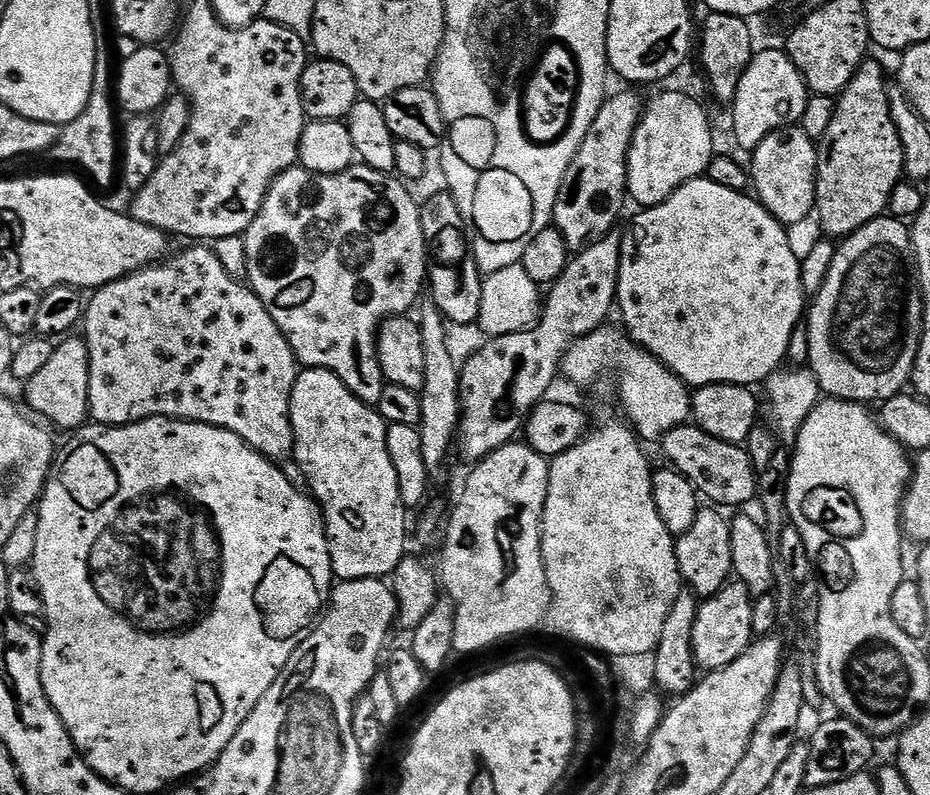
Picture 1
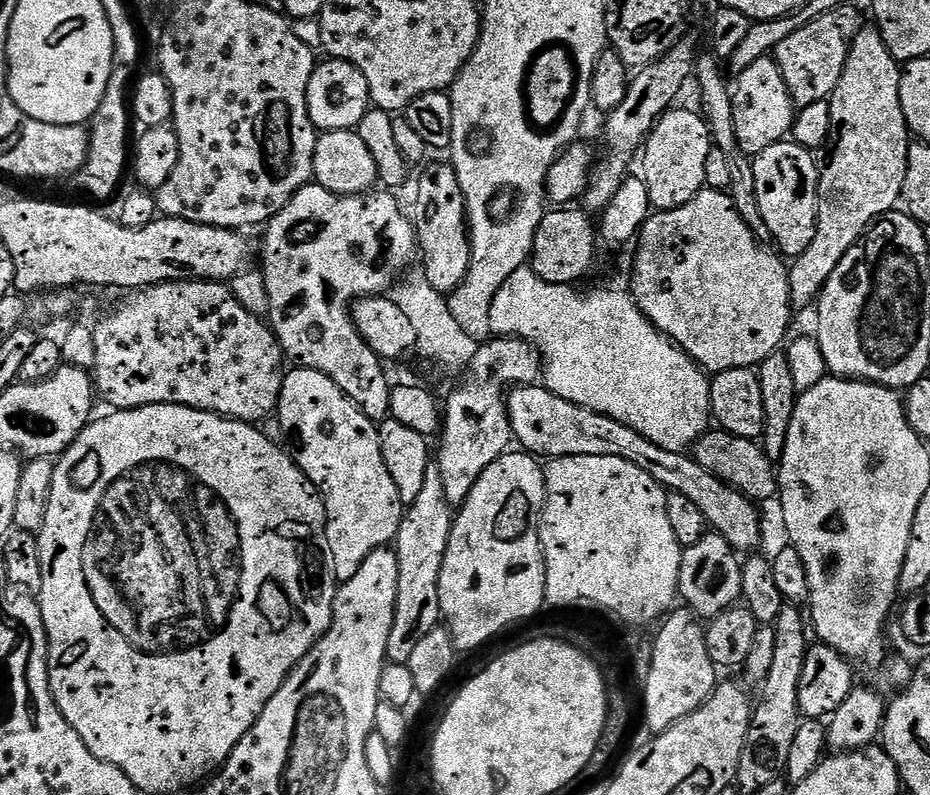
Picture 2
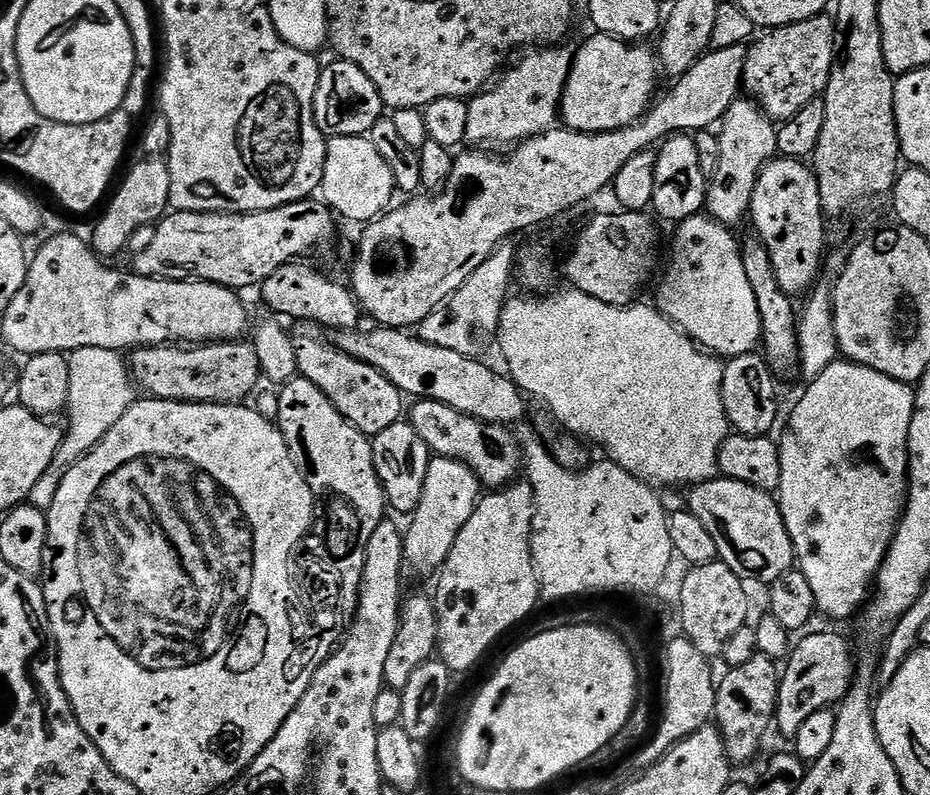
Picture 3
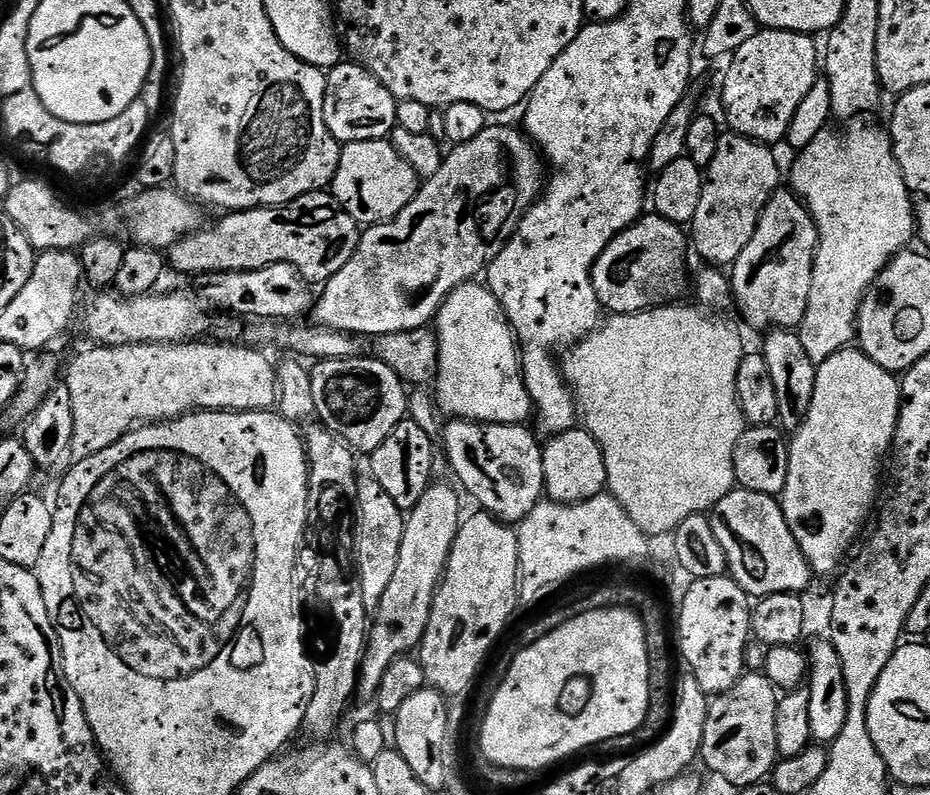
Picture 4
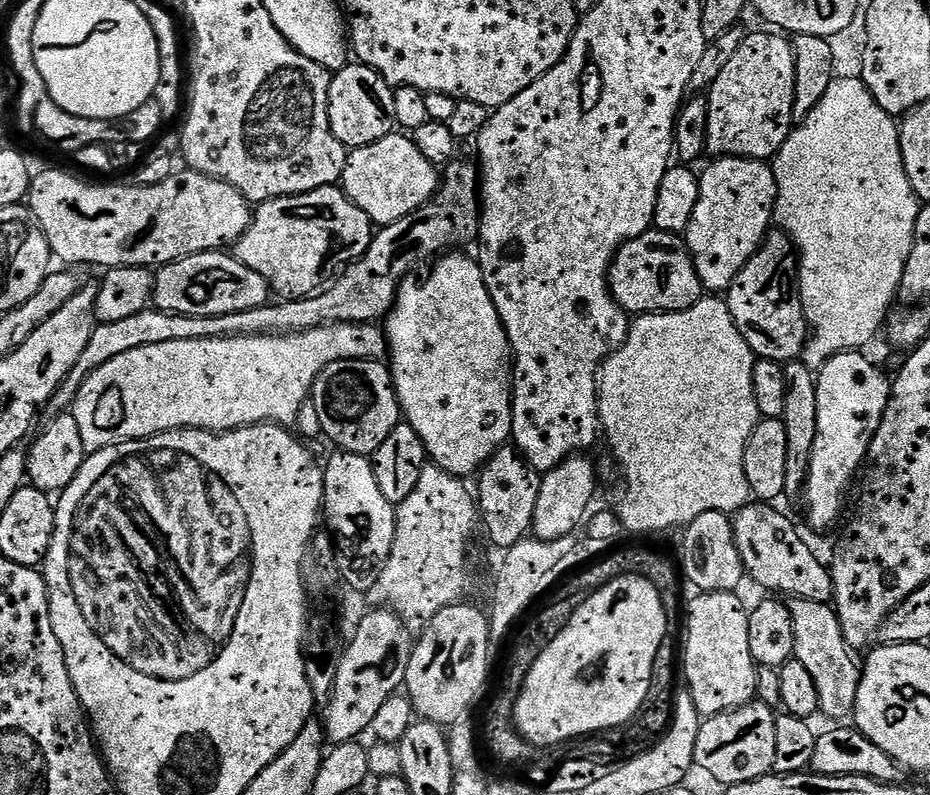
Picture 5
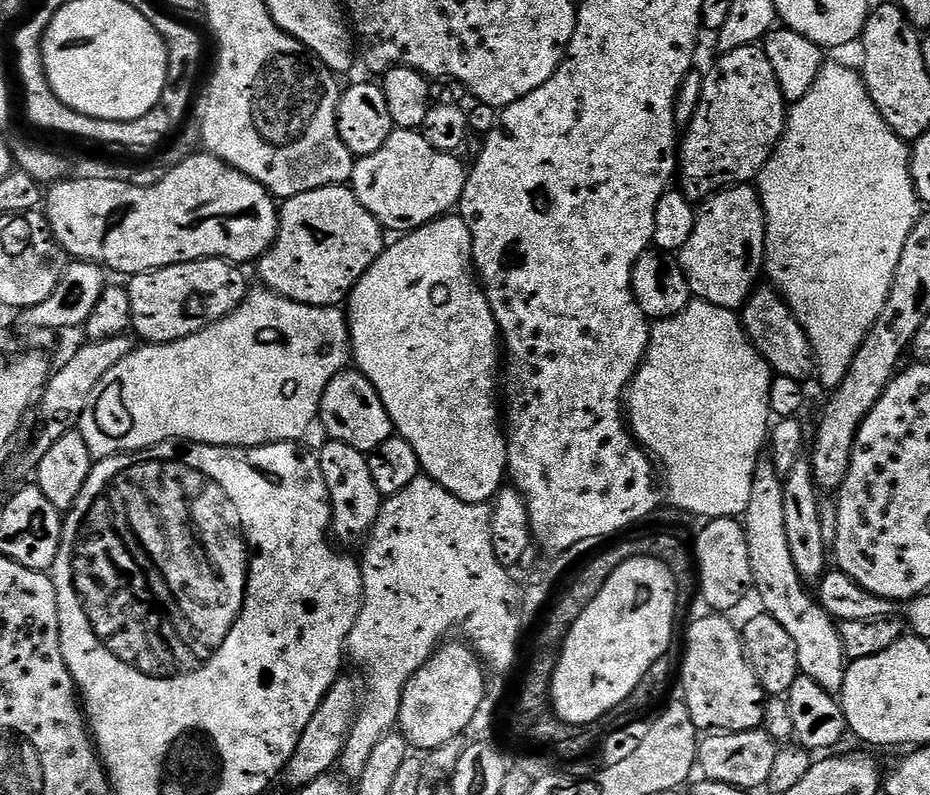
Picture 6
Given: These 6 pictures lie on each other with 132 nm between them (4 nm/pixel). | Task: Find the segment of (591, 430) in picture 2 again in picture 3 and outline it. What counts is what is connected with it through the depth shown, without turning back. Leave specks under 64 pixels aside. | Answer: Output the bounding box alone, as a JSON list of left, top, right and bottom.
[330,326,796,586]

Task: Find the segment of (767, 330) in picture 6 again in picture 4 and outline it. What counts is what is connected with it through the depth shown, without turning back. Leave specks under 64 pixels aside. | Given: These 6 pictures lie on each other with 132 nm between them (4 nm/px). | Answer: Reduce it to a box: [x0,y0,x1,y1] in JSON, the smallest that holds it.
[730,190,819,330]

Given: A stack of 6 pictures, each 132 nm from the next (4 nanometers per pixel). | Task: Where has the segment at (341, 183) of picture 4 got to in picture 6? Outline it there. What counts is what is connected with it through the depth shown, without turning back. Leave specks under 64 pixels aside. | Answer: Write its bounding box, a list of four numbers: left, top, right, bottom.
[350,130,466,234]

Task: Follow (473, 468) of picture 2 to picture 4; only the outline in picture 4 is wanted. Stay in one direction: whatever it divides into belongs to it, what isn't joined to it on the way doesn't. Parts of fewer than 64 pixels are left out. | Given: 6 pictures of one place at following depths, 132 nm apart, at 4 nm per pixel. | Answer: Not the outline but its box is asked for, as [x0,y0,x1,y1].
[357,482,461,701]

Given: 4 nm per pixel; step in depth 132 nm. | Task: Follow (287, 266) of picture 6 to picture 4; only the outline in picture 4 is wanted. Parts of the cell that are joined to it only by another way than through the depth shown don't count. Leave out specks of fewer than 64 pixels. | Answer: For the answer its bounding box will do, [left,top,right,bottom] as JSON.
[166,191,361,286]

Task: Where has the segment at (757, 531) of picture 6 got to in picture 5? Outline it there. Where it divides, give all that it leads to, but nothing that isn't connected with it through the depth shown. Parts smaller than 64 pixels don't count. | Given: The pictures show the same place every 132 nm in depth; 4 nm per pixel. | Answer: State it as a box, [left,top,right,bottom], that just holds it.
[787,598,861,722]

